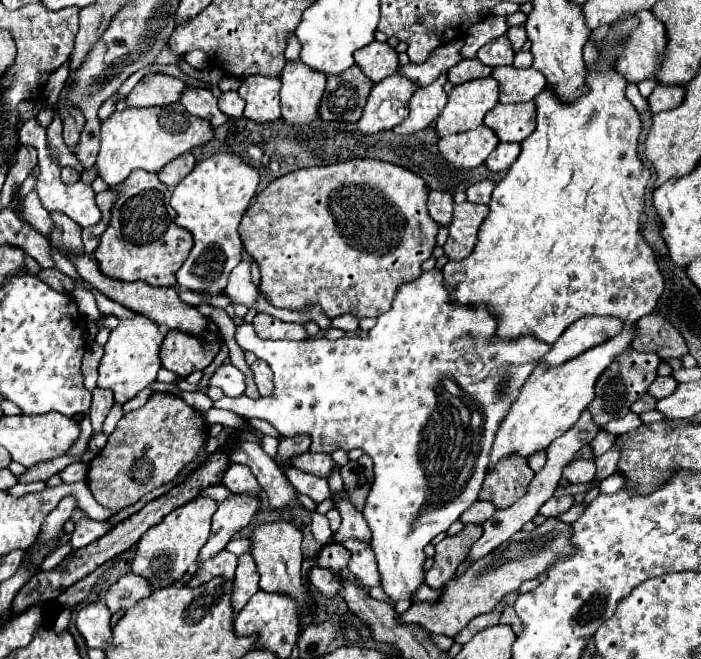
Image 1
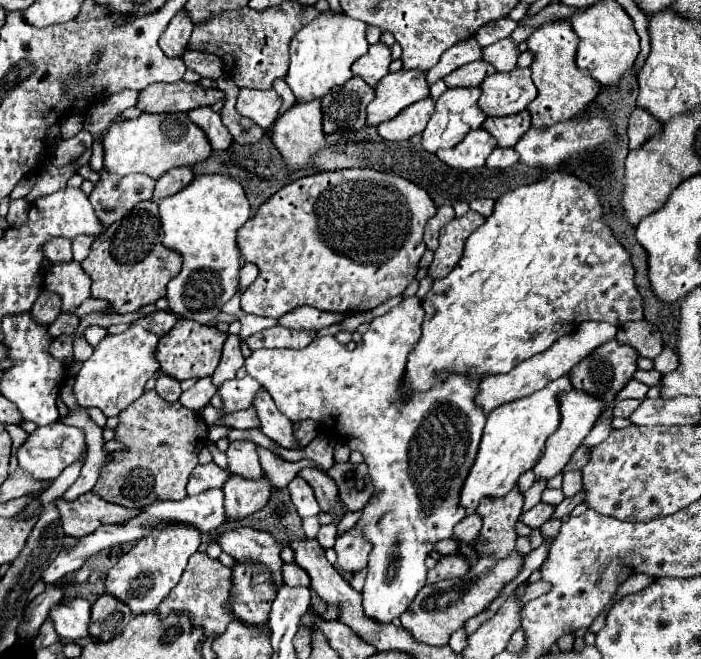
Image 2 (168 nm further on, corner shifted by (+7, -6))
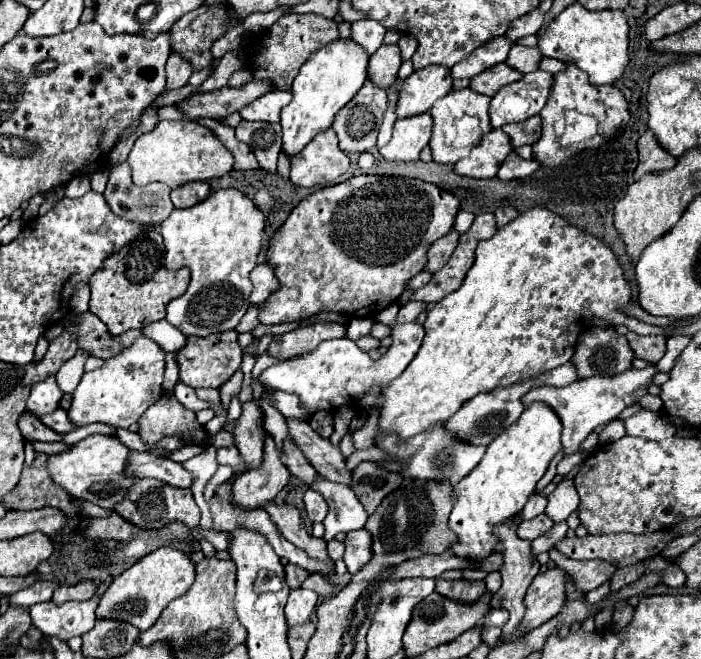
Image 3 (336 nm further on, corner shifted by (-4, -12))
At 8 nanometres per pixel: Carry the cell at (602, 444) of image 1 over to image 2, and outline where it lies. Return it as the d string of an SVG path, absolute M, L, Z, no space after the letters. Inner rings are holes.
M580 446L580 448L572 454L572 458L568 460L568 464L564 466L564 472L568 472L568 470L582 470L582 468L586 466L586 462L588 462L588 452L590 452L590 448Z

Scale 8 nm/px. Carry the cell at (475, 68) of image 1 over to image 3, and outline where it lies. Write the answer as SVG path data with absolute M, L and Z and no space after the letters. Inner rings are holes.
M501 62L501 64L491 66L489 70L483 70L481 74L473 76L469 88L475 90L475 92L479 92L479 94L493 96L493 94L495 94L499 88L503 88L505 84L511 84L511 82L515 82L515 80L521 80L521 76L523 76L521 72L509 68L507 64Z

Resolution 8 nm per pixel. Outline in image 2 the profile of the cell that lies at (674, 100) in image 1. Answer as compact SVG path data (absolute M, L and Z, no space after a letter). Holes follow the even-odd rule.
M636 108L630 116L630 124L628 124L628 138L630 138L630 150L640 148L642 144L646 144L652 136L662 132L662 124L648 114L642 108Z

